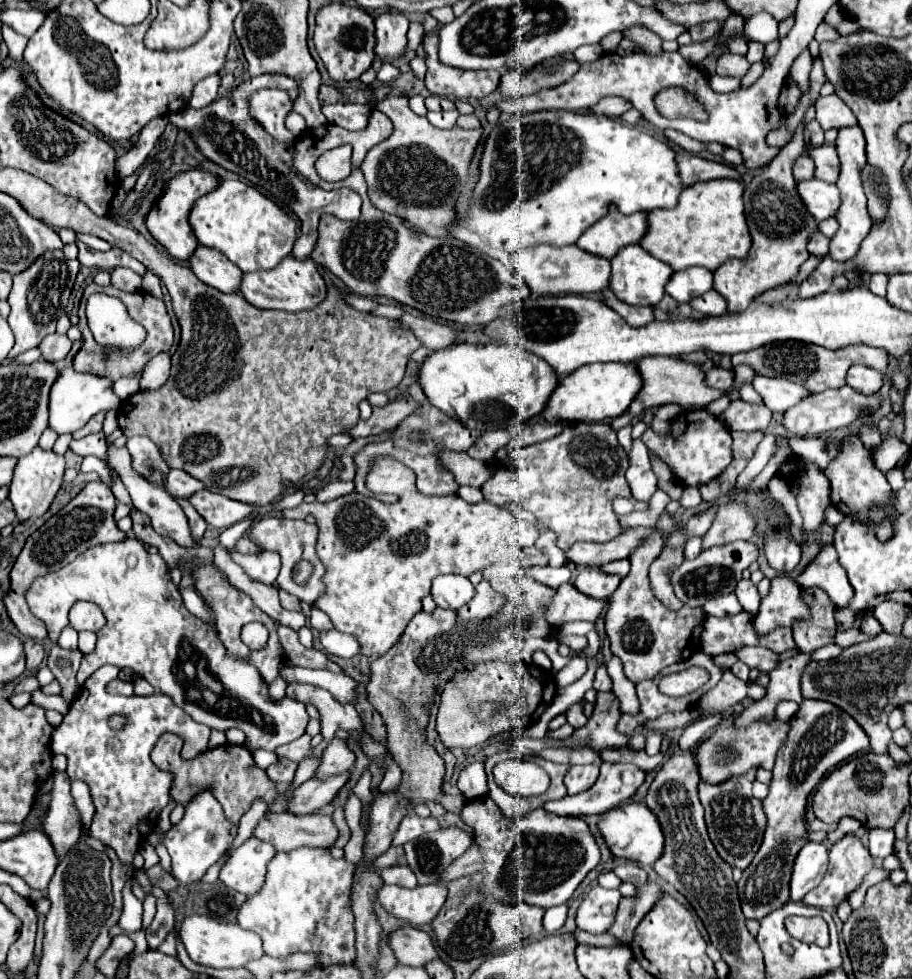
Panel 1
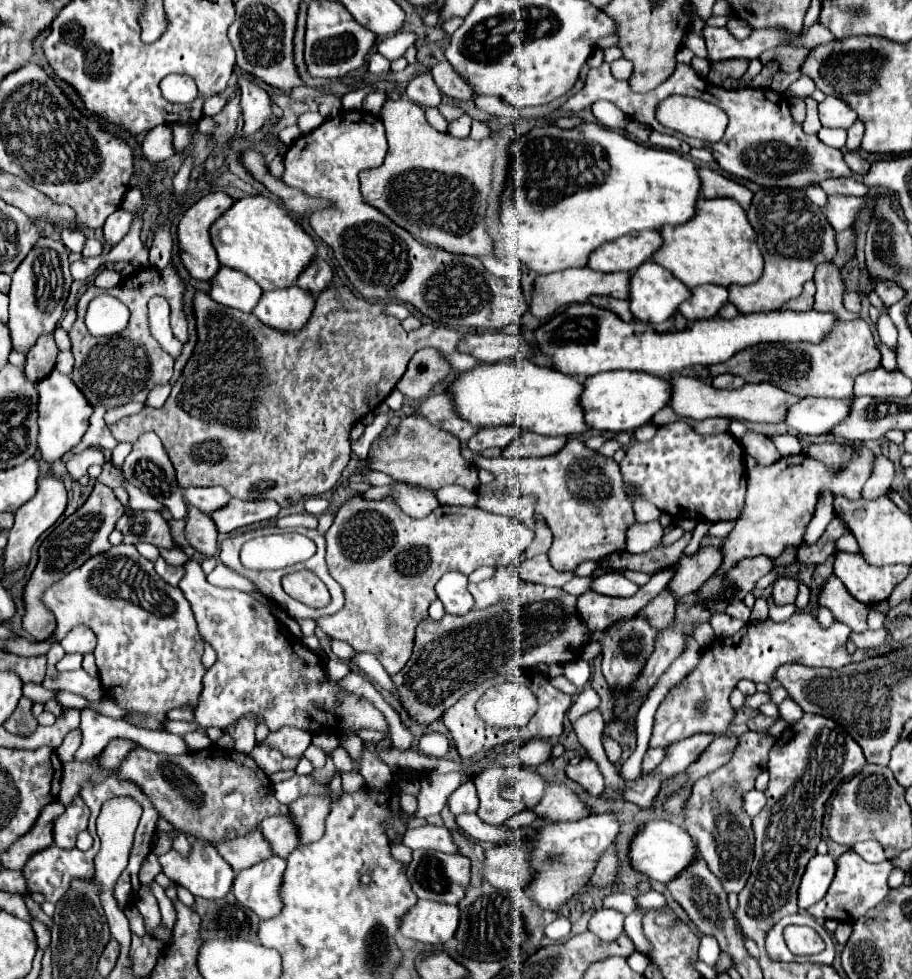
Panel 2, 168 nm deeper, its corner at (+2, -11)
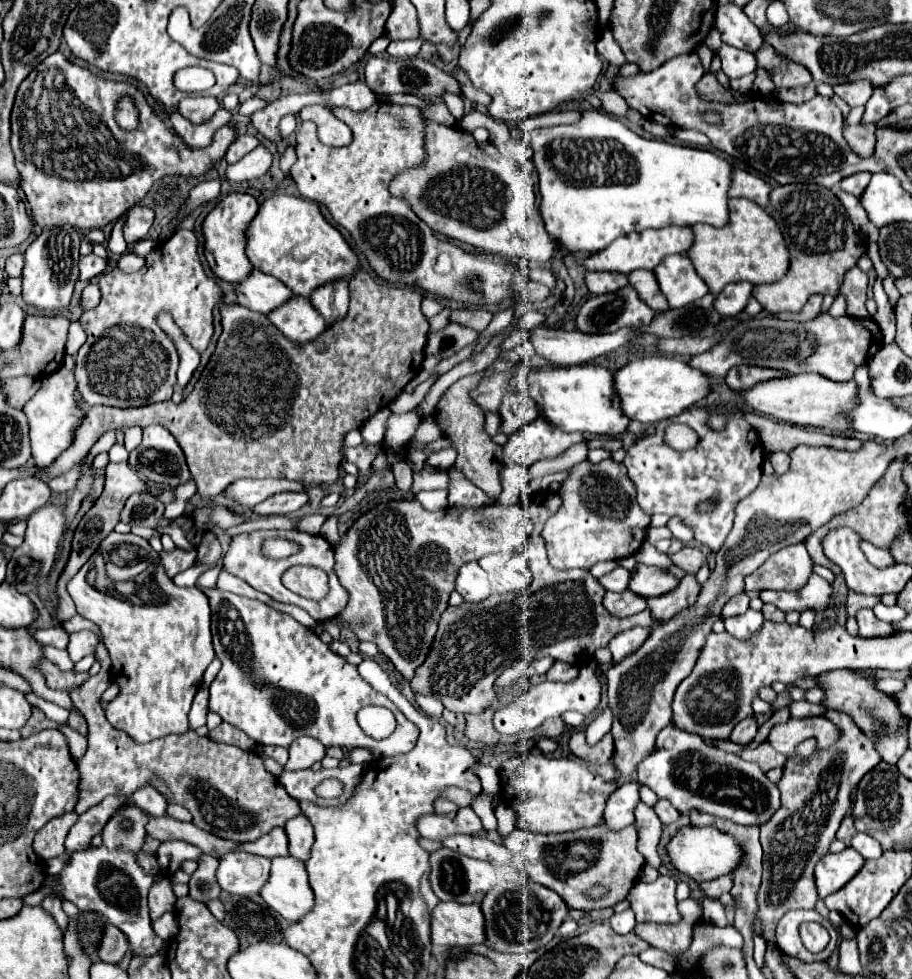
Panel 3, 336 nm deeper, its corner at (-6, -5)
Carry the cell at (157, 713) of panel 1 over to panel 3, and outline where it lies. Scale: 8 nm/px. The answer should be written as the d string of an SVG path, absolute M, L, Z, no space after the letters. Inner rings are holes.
M126 807L118 811L118 815L112 817L102 831L102 845L90 847L88 851L72 853L68 865L58 877L60 885L64 885L60 887L62 895L72 901L82 913L100 913L106 921L116 925L126 935L130 951L134 955L154 955L164 945L164 941L154 935L148 909L148 891L154 883L154 877L146 875L134 859L134 851L142 849L142 841L146 835L144 819L146 817L138 807ZM124 821L130 823L128 829L122 827Z

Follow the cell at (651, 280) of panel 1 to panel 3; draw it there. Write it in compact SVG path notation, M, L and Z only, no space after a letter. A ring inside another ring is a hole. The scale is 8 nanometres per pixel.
M668 255L654 273L672 309L686 307L708 293L708 285L696 273L688 255Z

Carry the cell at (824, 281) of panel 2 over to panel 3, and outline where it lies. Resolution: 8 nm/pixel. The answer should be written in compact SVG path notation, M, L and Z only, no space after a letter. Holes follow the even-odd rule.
M858 267L850 269L846 273L842 289L840 289L840 295L844 295L848 301L848 315L859 318L869 317L865 307L866 289L868 289L868 275L864 271L860 271Z

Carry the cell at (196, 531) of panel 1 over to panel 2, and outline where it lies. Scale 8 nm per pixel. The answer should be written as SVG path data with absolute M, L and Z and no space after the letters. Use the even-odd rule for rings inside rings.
M146 433L142 435L134 447L132 447L132 453L126 457L124 465L122 465L122 471L124 471L124 477L136 485L140 491L152 495L156 501L160 501L170 513L174 519L186 519L186 513L188 513L188 507L182 499L182 489L178 487L178 481L176 481L176 475L174 475L174 467L160 443L160 439L154 435L154 433Z

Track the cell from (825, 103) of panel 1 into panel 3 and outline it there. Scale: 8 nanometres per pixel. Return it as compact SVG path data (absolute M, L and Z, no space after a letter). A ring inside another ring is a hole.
M852 81L852 83L840 83L834 85L834 93L842 97L850 107L866 105L866 101L872 95L872 81Z

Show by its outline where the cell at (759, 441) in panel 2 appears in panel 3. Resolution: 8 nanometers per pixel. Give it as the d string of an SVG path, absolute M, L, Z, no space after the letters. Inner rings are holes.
M778 451L778 453L772 453L770 461L772 461L772 465L774 465L774 471L776 471L778 475L786 473L786 471L788 471L788 467L790 467L790 457L788 457L788 453L782 453L782 451Z

